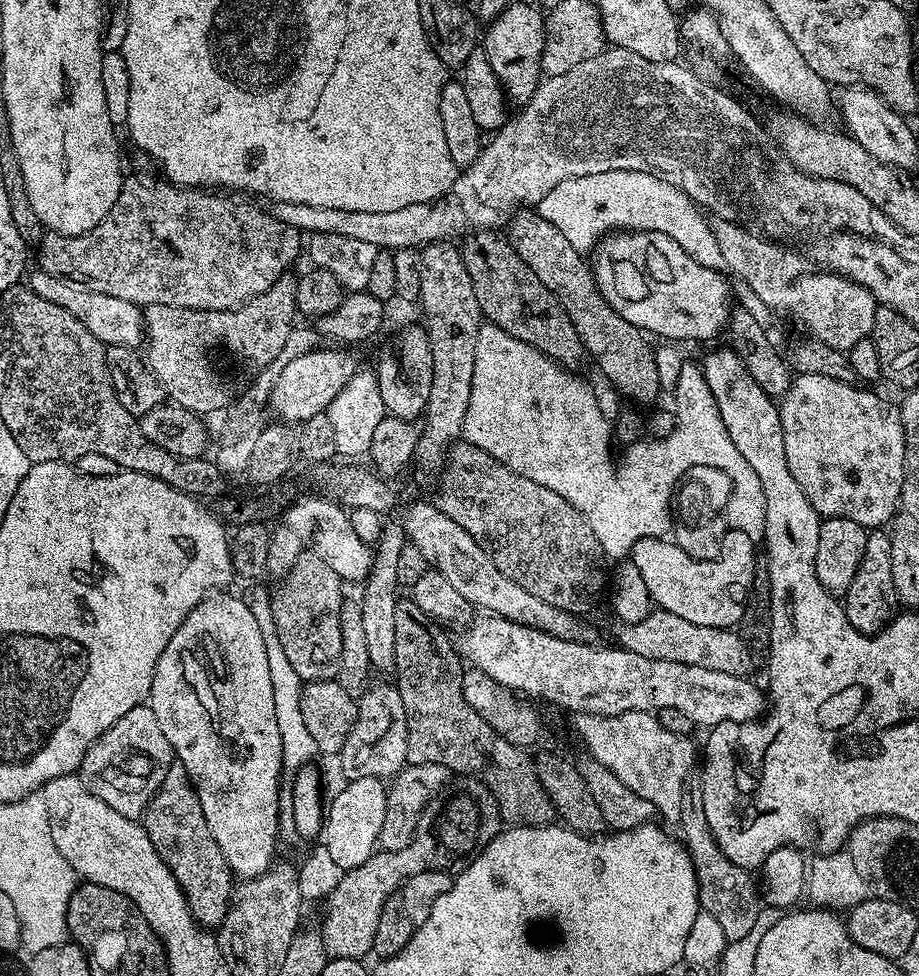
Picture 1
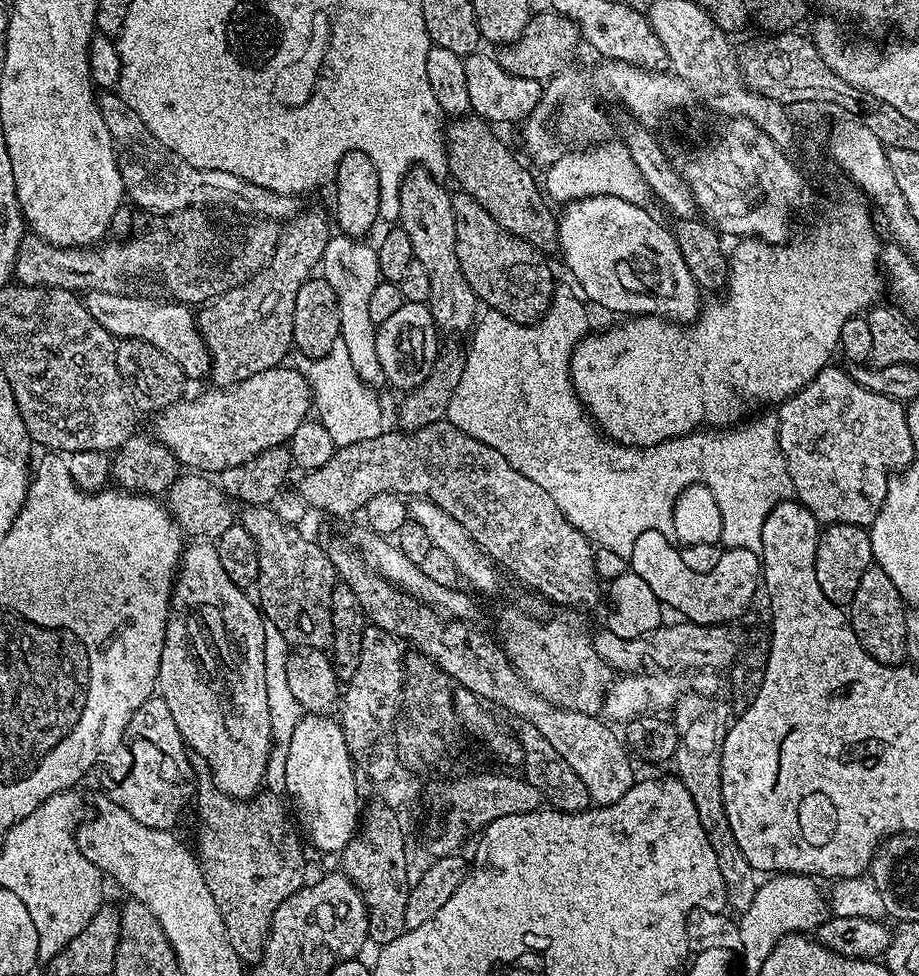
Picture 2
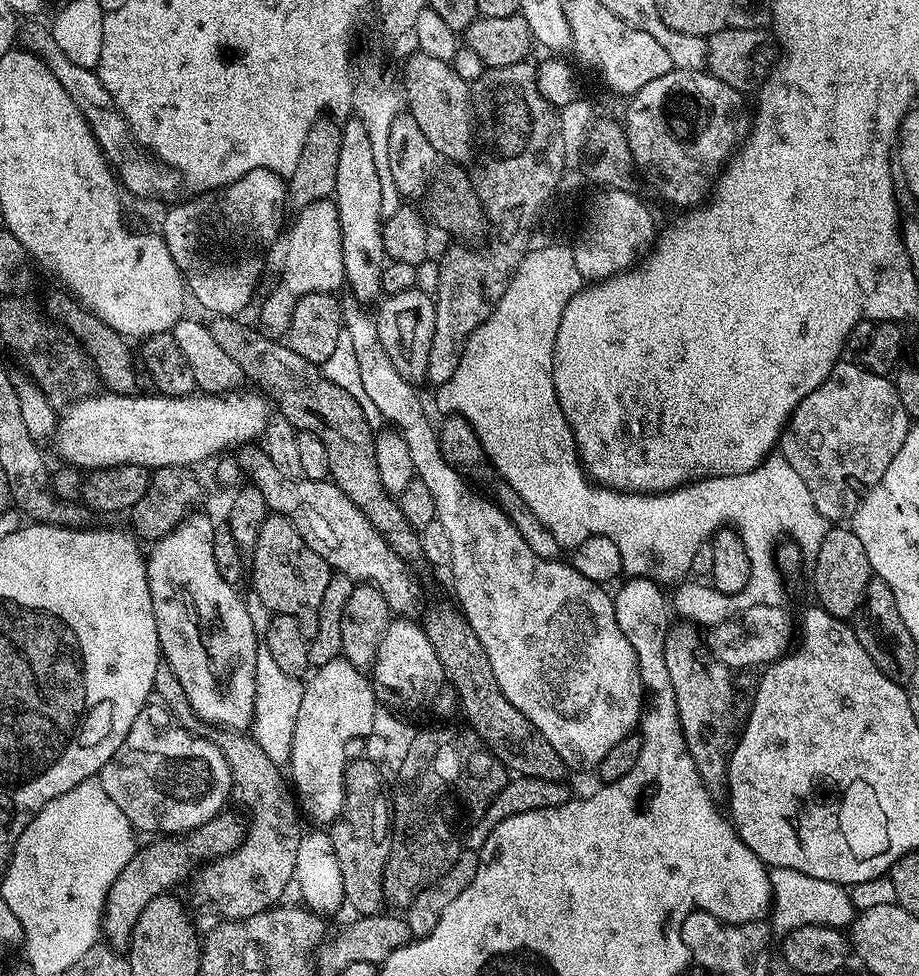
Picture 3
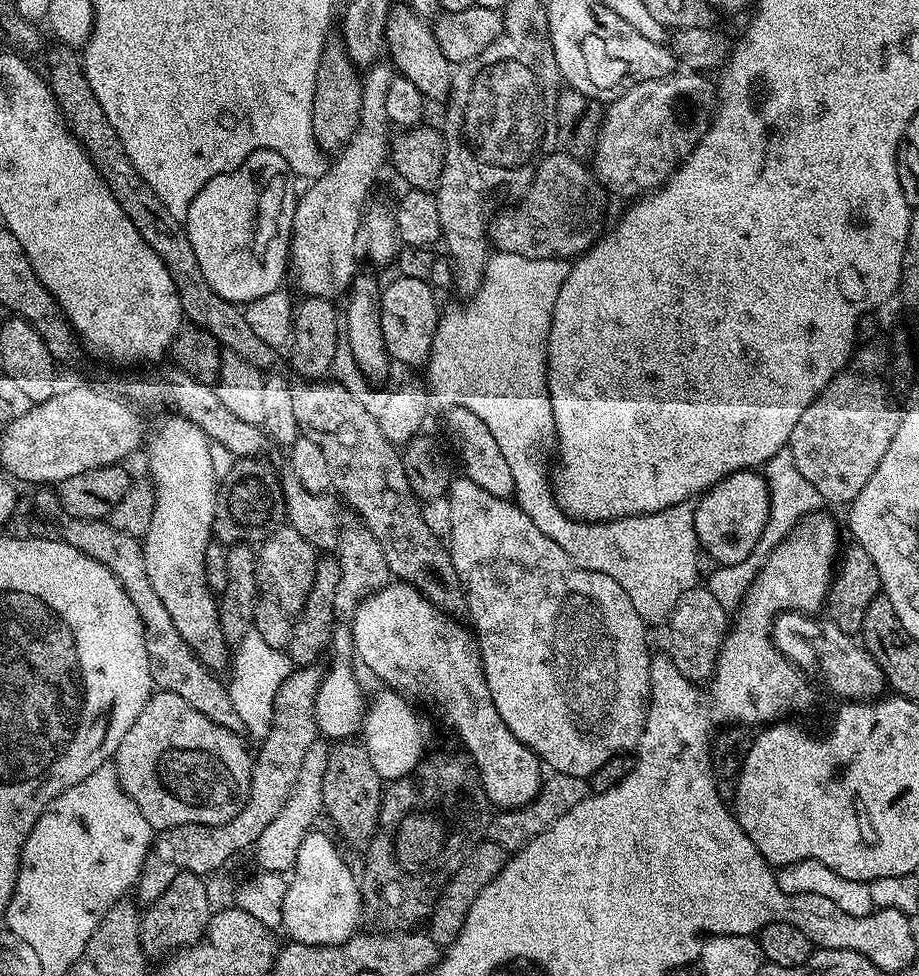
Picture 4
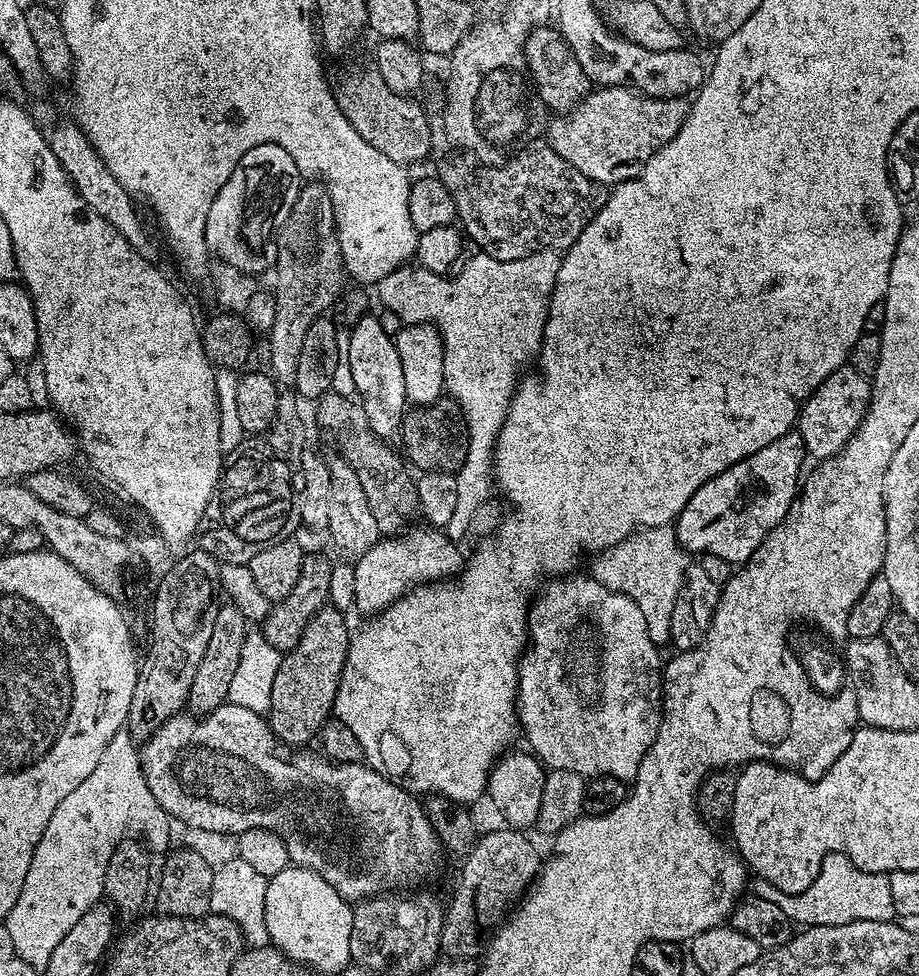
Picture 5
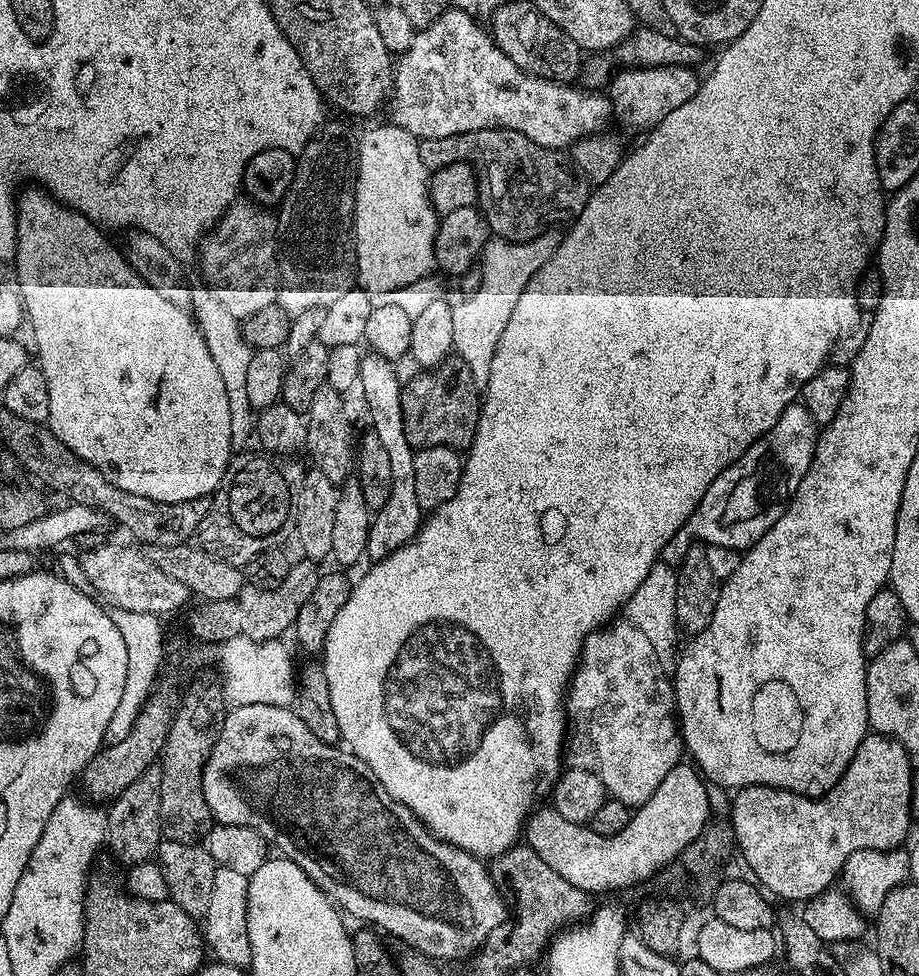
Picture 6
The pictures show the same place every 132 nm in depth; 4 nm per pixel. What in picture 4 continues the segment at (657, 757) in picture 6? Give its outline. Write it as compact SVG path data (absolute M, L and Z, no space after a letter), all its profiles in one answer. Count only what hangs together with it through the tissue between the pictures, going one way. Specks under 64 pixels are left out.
M463 474L453 479L452 485L448 488L447 498L450 502L450 514L454 518L454 528L450 537L454 570L458 570L458 578L464 583L464 590L468 597L467 615L472 616L471 627L478 637L486 686L490 690L498 714L502 714L502 722L510 726L518 742L525 744L547 767L549 764L552 772L589 778L600 766L615 756L631 753L640 743L644 719L648 713L650 674L654 667L654 660L648 657L647 630L649 629L646 627L645 620L638 614L638 610L634 610L634 602L630 602L630 594L626 594L626 590L622 590L622 586L618 586L614 578L606 574L598 574L594 570L582 570L574 566L566 550L562 550L558 542L550 542L550 538L546 538L546 534L542 534L542 530L538 530L538 526L534 526L534 522L530 522L530 518L526 518L526 514L516 507L511 499L494 497Z

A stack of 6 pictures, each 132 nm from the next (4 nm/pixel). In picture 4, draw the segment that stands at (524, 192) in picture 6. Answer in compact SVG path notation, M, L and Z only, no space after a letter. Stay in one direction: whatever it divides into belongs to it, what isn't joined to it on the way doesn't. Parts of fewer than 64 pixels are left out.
M549 151L545 160L535 165L532 183L512 212L512 224L504 220L491 225L490 240L499 251L517 252L526 258L568 260L587 252L600 239L605 227L604 208L592 193L593 173L584 169L577 157L555 151Z

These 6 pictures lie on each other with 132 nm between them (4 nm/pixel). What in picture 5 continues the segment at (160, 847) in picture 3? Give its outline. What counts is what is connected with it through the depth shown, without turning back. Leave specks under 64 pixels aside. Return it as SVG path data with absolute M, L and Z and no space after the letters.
M326 606L318 610L318 614L314 614L314 618L306 622L306 630L302 630L302 638L298 638L298 646L281 655L278 674L274 674L274 690L270 690L270 706L266 713L267 722L279 743L289 746L311 745L308 743L311 740L313 743L319 737L321 728L333 715L350 643L348 624L344 620L347 620L345 613L339 612L337 608Z

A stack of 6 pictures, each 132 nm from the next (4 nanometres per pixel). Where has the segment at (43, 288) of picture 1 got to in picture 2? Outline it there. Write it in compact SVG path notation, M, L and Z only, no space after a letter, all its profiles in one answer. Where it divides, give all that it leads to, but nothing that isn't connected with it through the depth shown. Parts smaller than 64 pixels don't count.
M90 292L83 297L83 304L102 329L120 340L141 340L158 346L162 354L174 358L189 381L200 380L212 371L212 359L206 342L196 326L196 316L187 304L167 302L159 304L156 300L147 300L144 296L124 296L118 292Z

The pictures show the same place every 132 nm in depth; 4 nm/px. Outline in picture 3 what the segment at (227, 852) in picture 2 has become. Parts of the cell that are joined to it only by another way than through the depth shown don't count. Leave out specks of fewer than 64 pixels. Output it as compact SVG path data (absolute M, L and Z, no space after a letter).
M161 663L154 674L154 692L159 703L172 713L176 723L190 734L214 742L214 746L222 750L232 771L231 799L237 800L248 811L244 841L233 852L217 856L203 869L205 894L212 899L213 906L221 912L224 920L249 920L254 914L277 907L286 882L295 877L302 835L298 801L285 773L284 776L280 773L283 772L281 765L270 762L262 746L258 746L247 731L218 728L200 719L194 706L190 706L190 698L186 698L186 690L182 690L182 682L178 682L169 664Z

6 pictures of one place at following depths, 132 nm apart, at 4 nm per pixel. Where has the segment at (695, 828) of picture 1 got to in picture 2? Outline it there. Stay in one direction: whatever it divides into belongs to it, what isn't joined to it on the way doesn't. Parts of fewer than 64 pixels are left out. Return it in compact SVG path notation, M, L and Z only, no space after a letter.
M691 690L685 691L676 701L676 707L670 716L679 740L674 757L675 775L690 792L690 802L694 802L694 810L698 810L698 822L702 822L702 830L706 830L714 858L718 858L718 870L722 870L722 882L726 882L728 908L739 914L750 910L750 902L754 902L758 873L750 866L750 862L746 862L746 854L742 854L734 838L734 830L730 830L730 818L726 818L726 806L722 802L720 767L722 746L726 742L730 723L730 708L727 703L724 705L715 704L716 702L711 696L703 696Z

